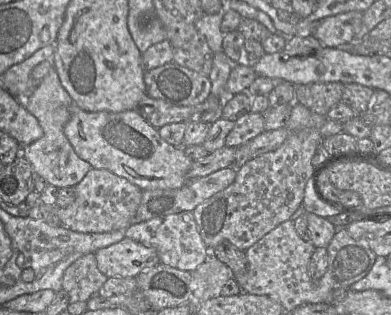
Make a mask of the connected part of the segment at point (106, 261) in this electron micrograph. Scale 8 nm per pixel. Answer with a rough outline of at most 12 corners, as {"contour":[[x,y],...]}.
{"contour":[[128,237],[95,253],[106,277],[133,277],[160,263]]}

